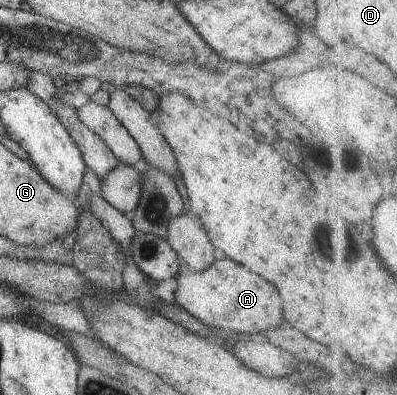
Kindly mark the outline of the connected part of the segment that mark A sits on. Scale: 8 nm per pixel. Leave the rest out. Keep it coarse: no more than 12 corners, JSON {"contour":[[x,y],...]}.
{"contour":[[231,259],[182,266],[175,303],[207,326],[254,338],[283,299]]}

